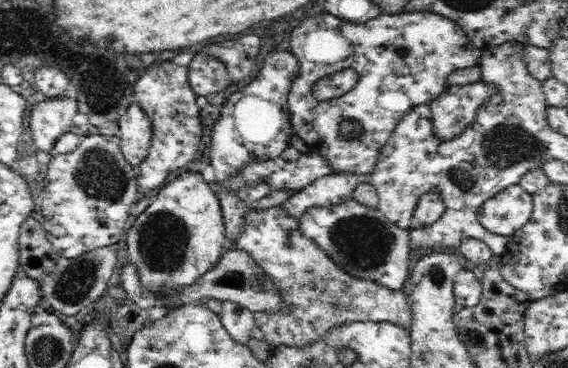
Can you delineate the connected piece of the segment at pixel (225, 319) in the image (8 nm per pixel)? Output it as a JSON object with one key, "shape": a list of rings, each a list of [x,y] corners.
{"shape":[[[226,301],[223,302],[219,315],[222,325],[234,341],[242,345],[249,343],[250,333],[256,325],[253,313],[247,307]]]}

